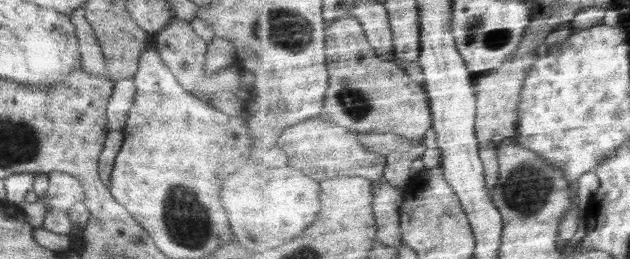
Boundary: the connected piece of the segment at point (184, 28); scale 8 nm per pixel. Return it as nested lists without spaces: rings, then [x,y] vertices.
[[[173,16],[171,20],[158,31],[152,35],[153,47],[157,50],[159,57],[163,60],[164,66],[169,68],[171,74],[185,90],[193,94],[191,90],[201,90],[197,96],[203,96],[203,92],[213,92],[219,90],[219,82],[213,78],[205,78],[203,66],[206,61],[206,53],[208,45],[201,39],[201,36],[193,30],[190,22]]]

